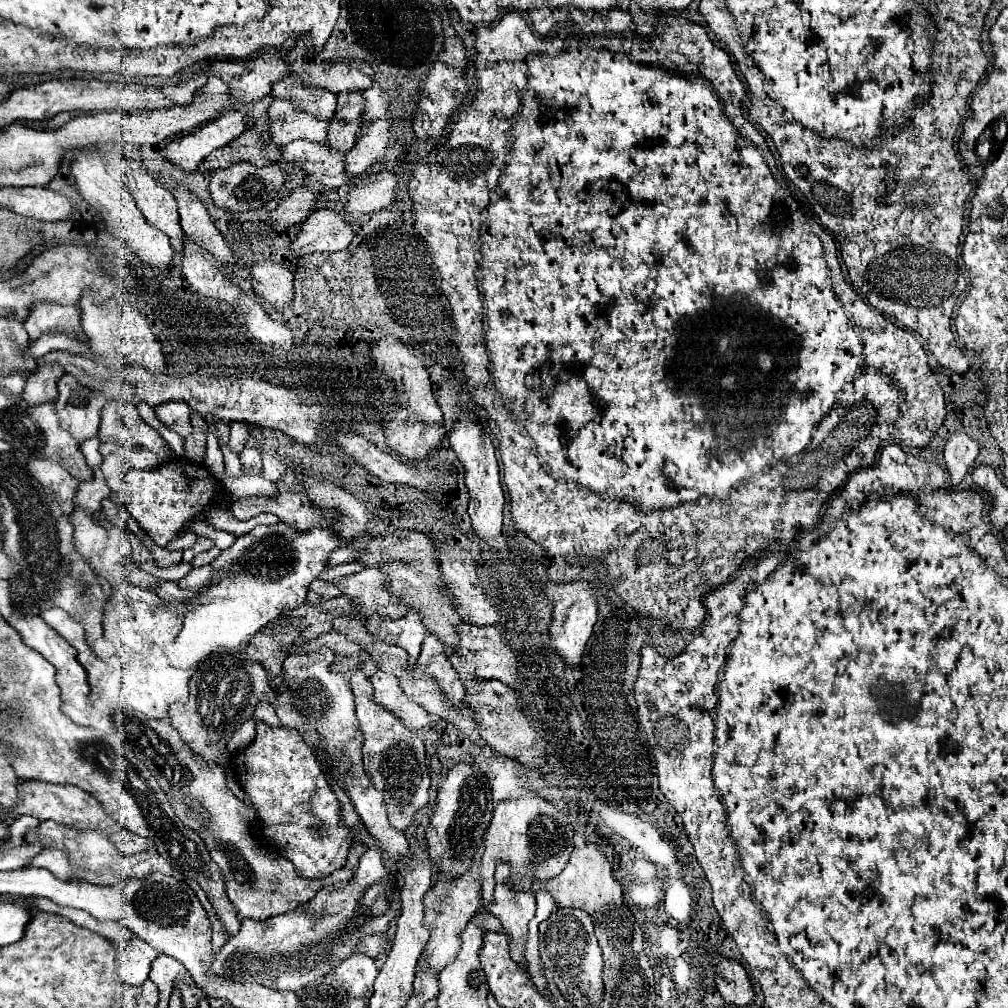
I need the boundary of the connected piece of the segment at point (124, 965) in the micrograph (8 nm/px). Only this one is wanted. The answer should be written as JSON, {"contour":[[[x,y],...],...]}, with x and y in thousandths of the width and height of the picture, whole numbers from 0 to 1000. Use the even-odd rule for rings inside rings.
{"contour":[[[135,928],[129,936],[110,935],[116,940],[114,948],[118,972],[127,977],[141,977],[147,969],[151,953],[159,947],[157,941]]]}

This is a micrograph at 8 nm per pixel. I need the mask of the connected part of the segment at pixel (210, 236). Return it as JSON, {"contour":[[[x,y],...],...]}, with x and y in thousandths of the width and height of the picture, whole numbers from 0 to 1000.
{"contour":[[[171,188],[171,193],[177,199],[179,223],[181,223],[183,231],[190,239],[194,239],[198,245],[208,249],[222,263],[232,263],[234,257],[228,249],[228,245],[224,243],[224,239],[220,237],[218,229],[214,227],[212,217],[208,215],[202,199],[187,188]]]}

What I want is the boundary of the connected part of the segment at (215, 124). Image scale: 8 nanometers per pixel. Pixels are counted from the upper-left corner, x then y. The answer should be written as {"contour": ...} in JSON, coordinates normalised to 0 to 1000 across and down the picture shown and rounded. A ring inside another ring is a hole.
{"contour":[[[226,110],[208,120],[206,124],[198,126],[196,130],[192,130],[190,134],[171,140],[163,148],[163,154],[181,168],[192,170],[210,150],[224,146],[250,124],[252,122],[248,120],[248,116],[244,116],[240,110]]]}

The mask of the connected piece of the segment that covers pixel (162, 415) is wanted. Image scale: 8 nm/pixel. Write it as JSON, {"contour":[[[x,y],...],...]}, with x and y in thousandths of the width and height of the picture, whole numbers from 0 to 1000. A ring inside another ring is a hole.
{"contour":[[[167,398],[157,404],[153,404],[155,414],[175,430],[179,430],[183,436],[190,430],[188,424],[188,404],[183,398]]]}

